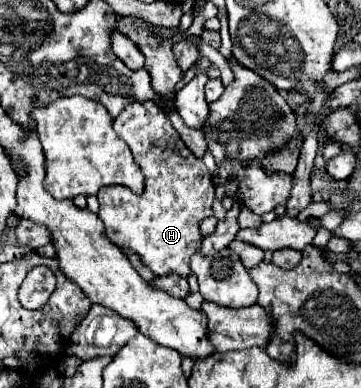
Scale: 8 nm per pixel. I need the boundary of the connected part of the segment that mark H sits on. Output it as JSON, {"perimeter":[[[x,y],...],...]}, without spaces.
{"perimeter":[[[131,102],[117,118],[113,118],[113,130],[129,144],[135,162],[141,166],[141,172],[145,174],[145,192],[137,196],[125,186],[107,186],[99,190],[99,218],[105,224],[105,236],[119,248],[135,252],[141,262],[149,266],[157,276],[179,274],[185,278],[191,272],[189,258],[197,252],[197,246],[201,246],[199,224],[213,214],[211,206],[215,198],[215,188],[211,186],[209,170],[205,168],[203,160],[195,158],[191,150],[183,144],[167,114],[155,102]]]}

